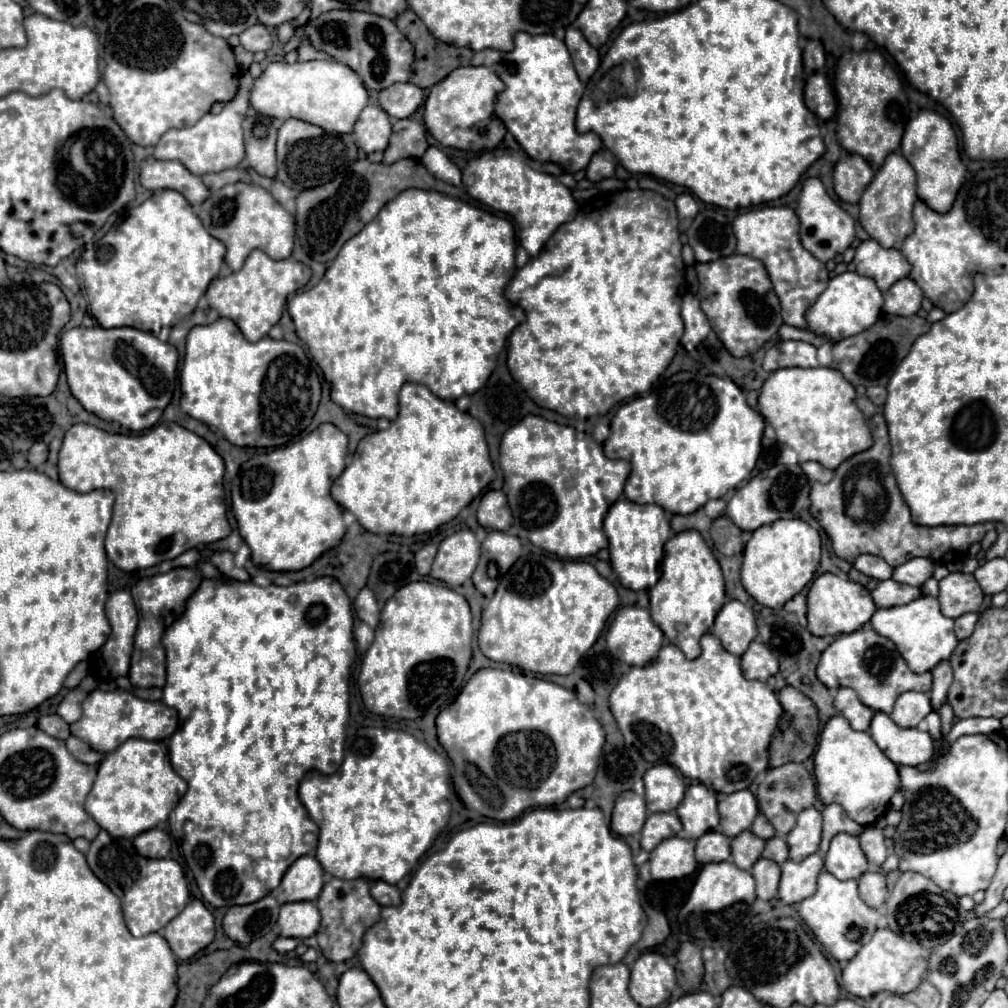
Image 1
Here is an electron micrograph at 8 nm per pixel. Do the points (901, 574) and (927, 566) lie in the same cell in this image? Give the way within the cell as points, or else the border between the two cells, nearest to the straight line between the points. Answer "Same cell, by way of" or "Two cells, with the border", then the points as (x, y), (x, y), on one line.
Same cell, by way of (903, 571)

